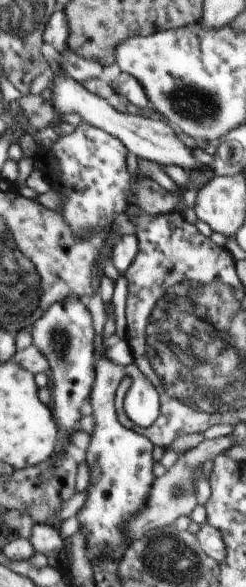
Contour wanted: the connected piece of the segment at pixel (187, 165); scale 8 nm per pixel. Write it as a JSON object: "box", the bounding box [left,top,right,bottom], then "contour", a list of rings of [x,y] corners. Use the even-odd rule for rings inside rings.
{"box":[49,75,199,172],"contour":[[[64,75],[52,76],[49,88],[52,89],[54,97],[51,100],[54,101],[56,108],[61,113],[67,113],[67,115],[77,113],[82,117],[83,122],[117,136],[125,144],[127,153],[133,153],[136,158],[151,160],[160,166],[177,165],[185,172],[191,172],[198,167],[199,164],[194,160],[192,149],[186,148],[176,136],[176,131],[169,128],[164,121],[137,115],[131,109],[120,113],[113,105],[109,104],[109,101],[91,93],[81,82]]]}

